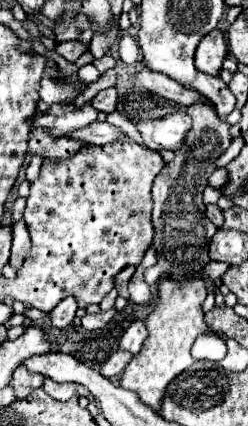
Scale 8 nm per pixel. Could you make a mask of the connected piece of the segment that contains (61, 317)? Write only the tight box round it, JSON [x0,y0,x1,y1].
[50,297,78,329]

